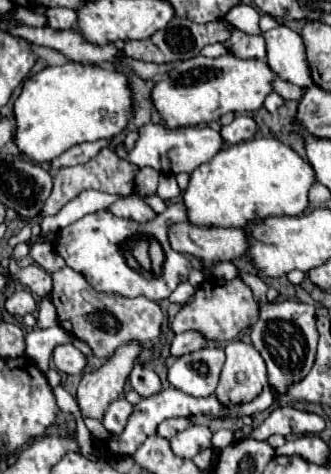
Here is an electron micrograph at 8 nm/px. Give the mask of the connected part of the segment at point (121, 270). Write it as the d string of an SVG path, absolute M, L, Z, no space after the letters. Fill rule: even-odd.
M183 203L167 207L159 215L159 219L153 219L151 223L135 223L133 219L123 219L123 217L113 215L109 209L101 209L101 211L89 213L85 217L81 217L79 221L59 229L57 237L53 241L53 247L55 247L55 253L59 253L65 259L67 267L81 273L97 293L121 295L121 297L143 295L151 301L161 301L161 299L167 299L179 283L187 281L189 271L191 271L189 259L185 259L181 253L173 251L169 247L169 237L167 237L169 227L173 223L183 221L187 221L187 210ZM141 235L155 237L163 247L165 261L163 261L163 267L157 275L151 273L151 269L143 269L133 257L129 257L125 253L127 243L131 243L133 239L139 239Z

